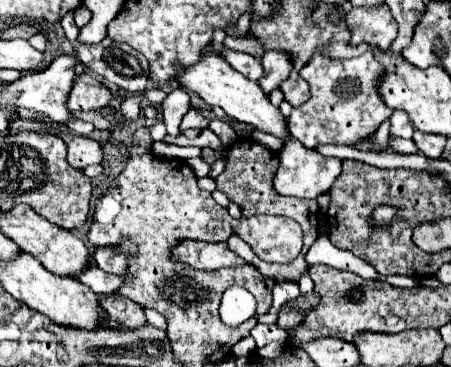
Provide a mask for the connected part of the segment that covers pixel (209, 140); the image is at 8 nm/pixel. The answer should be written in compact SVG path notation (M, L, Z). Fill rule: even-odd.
M208 128L204 129L195 139L186 139L184 135L180 135L180 137L170 137L170 135L166 135L162 141L168 143L168 145L197 146L200 148L210 147L214 150L221 146L220 139Z

